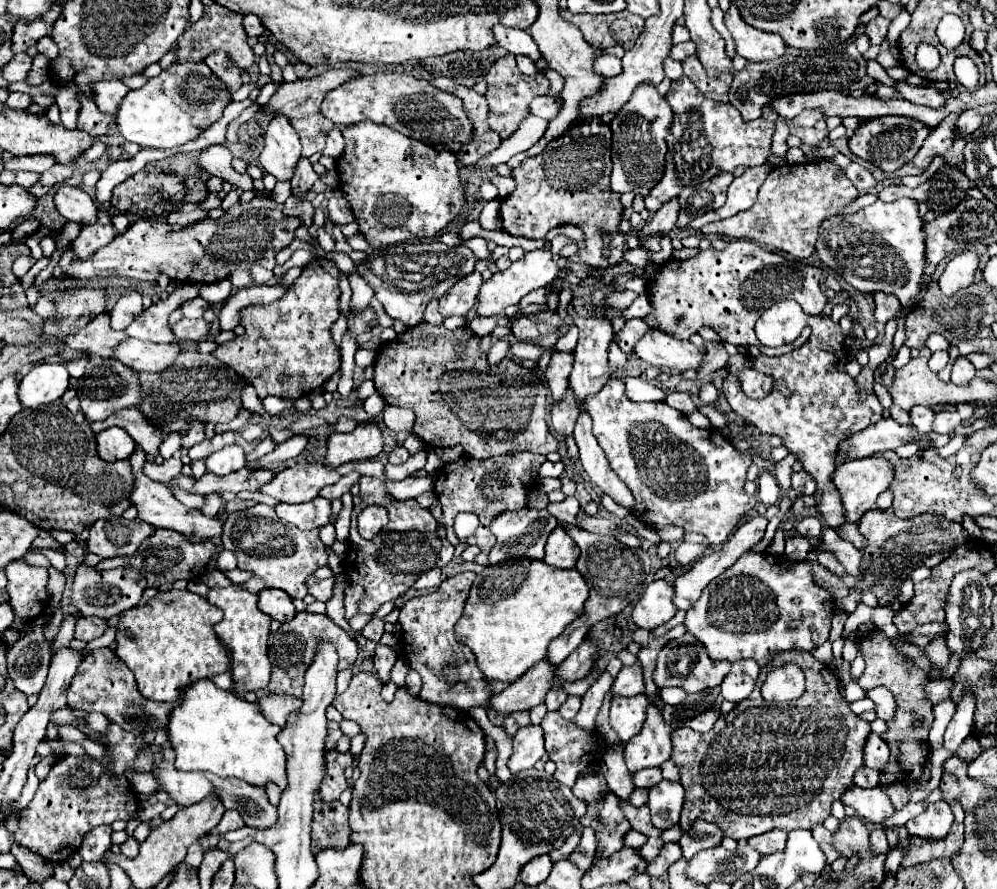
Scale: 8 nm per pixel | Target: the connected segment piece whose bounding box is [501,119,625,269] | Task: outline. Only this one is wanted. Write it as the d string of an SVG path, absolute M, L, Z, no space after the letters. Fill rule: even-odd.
M589 119L585 123L573 125L563 135L555 137L545 147L543 153L539 153L535 157L527 157L519 169L513 169L513 177L517 181L517 187L501 203L503 229L507 233L511 233L511 235L517 235L517 237L543 239L549 233L549 229L569 221L575 227L583 229L583 233L585 233L585 249L575 253L575 255L571 255L569 263L587 263L587 265L597 267L597 269L615 267L623 259L625 235L617 233L617 225L621 221L623 205L619 203L619 195L609 191L609 173L611 173L611 129L609 129L609 125L603 123L601 119ZM601 231L605 231L611 237L609 257L603 255L605 241L603 241L603 233Z

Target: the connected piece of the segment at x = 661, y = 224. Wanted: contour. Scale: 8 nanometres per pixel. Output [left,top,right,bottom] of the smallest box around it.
[639,197,679,237]

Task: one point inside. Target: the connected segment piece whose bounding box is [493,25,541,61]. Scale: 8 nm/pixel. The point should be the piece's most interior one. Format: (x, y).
(516, 41)

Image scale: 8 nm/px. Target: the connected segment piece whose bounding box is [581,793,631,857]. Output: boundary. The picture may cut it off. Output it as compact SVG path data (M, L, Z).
M609 793L603 803L591 803L581 819L581 825L595 829L597 857L607 857L613 851L623 849L623 835L631 829L629 821L619 809L619 797L613 793Z

